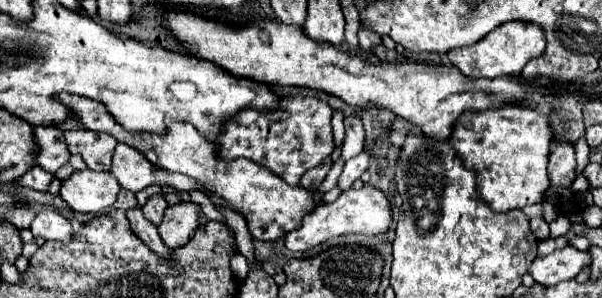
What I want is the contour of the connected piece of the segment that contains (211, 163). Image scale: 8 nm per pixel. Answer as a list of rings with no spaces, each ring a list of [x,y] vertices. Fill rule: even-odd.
[[[59,94],[57,96],[63,104],[69,104],[69,108],[75,112],[75,118],[93,132],[107,132],[115,136],[119,142],[125,142],[139,152],[143,152],[155,166],[169,170],[169,172],[181,172],[189,178],[195,178],[199,184],[203,184],[207,190],[215,192],[227,206],[241,212],[249,224],[249,232],[255,240],[279,240],[285,238],[291,230],[297,230],[301,226],[301,220],[305,214],[313,212],[319,204],[315,202],[317,190],[307,190],[301,184],[291,186],[285,184],[279,176],[269,172],[267,168],[261,168],[245,158],[237,160],[221,160],[217,150],[217,144],[205,140],[193,124],[177,124],[167,120],[167,134],[157,136],[149,132],[129,132],[121,128],[117,122],[113,122],[113,116],[101,104],[89,98],[73,96],[73,94]]]

